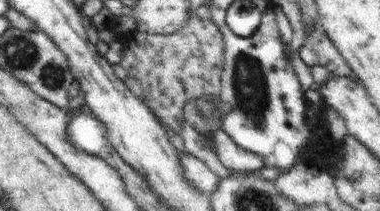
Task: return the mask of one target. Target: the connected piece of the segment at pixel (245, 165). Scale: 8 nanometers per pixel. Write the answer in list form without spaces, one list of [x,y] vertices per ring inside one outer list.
[[[223,130],[213,131],[219,162],[231,171],[259,171],[266,166],[261,156],[241,148]]]

